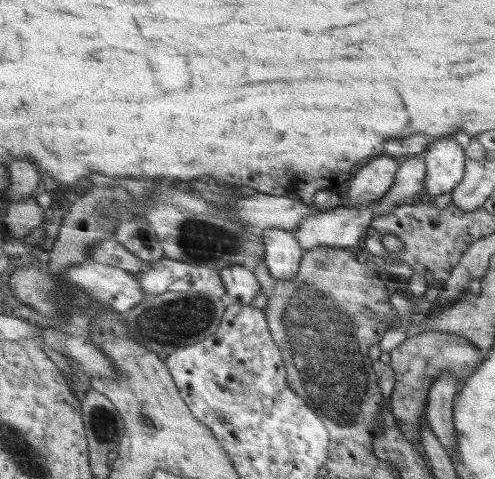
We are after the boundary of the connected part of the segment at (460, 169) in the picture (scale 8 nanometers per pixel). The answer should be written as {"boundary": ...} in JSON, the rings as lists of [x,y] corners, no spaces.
{"boundary":[[[453,136],[433,140],[422,157],[426,163],[422,193],[427,193],[432,199],[451,192],[465,176],[465,149]]]}

